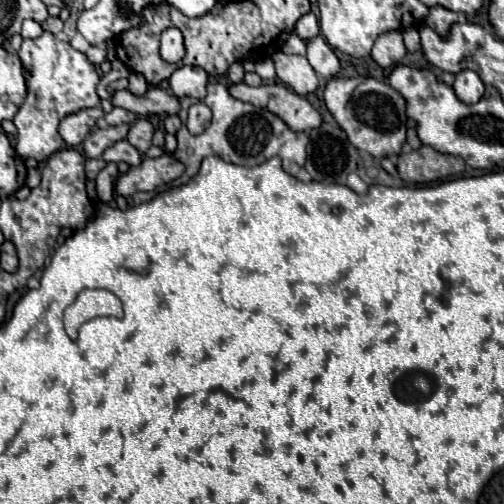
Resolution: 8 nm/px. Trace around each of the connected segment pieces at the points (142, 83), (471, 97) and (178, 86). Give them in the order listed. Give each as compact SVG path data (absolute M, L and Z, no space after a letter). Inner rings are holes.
M132 73L132 75L128 77L128 81L130 81L130 87L128 87L128 89L130 89L134 95L144 95L144 93L146 93L148 83L146 83L144 75L140 75L140 73Z
M464 69L464 71L460 71L456 75L454 91L456 91L460 101L464 101L464 103L476 103L476 99L480 99L484 95L484 83L480 81L476 71Z
M180 67L172 73L168 83L170 83L170 93L178 99L180 97L204 99L208 73L202 67Z

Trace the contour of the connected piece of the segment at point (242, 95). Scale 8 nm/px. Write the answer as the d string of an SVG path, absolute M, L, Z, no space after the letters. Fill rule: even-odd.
M230 83L228 91L232 93L232 97L244 103L252 103L272 111L294 131L310 131L322 123L318 111L302 95L292 93L280 83L258 87L250 87L246 83Z

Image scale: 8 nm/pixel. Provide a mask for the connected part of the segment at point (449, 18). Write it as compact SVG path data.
M436 5L436 7L430 7L428 9L428 15L426 15L426 19L424 19L424 23L428 25L428 27L432 27L436 33L440 33L440 35L446 35L448 33L448 27L452 25L452 23L456 23L458 21L458 13L454 13L454 11L450 11L450 9L446 9L446 7L440 7L440 5Z

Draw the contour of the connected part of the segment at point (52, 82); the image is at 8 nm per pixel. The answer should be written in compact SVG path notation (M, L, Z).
M42 33L36 39L24 39L18 55L24 67L32 71L32 79L28 85L30 93L14 117L14 125L18 129L16 153L22 159L36 159L38 163L44 163L52 153L64 147L64 139L58 133L60 119L68 113L84 107L96 107L100 103L100 97L96 95L100 77L84 53L72 49L70 43L58 41L52 33Z

